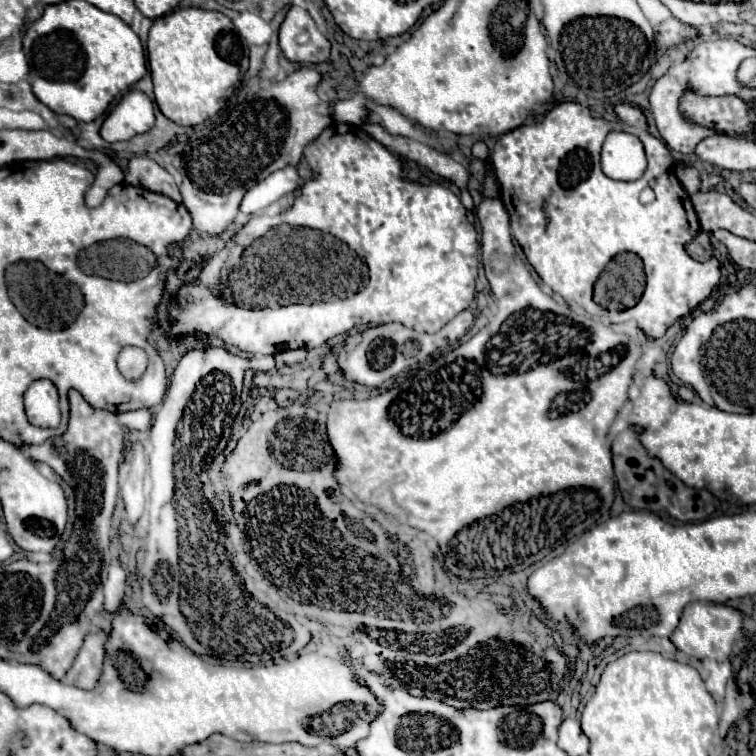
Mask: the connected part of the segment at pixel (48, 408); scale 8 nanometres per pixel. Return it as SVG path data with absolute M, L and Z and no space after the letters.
M48 378L34 380L26 394L24 406L28 420L60 420L60 402L58 390Z

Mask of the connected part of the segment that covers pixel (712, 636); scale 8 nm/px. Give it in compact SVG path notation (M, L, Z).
M692 602L684 608L680 624L670 636L670 640L676 644L680 652L688 654L690 658L696 658L696 660L710 658L716 662L724 662L732 654L734 642L742 630L742 620L744 620L744 614L738 608L714 604L714 602Z

